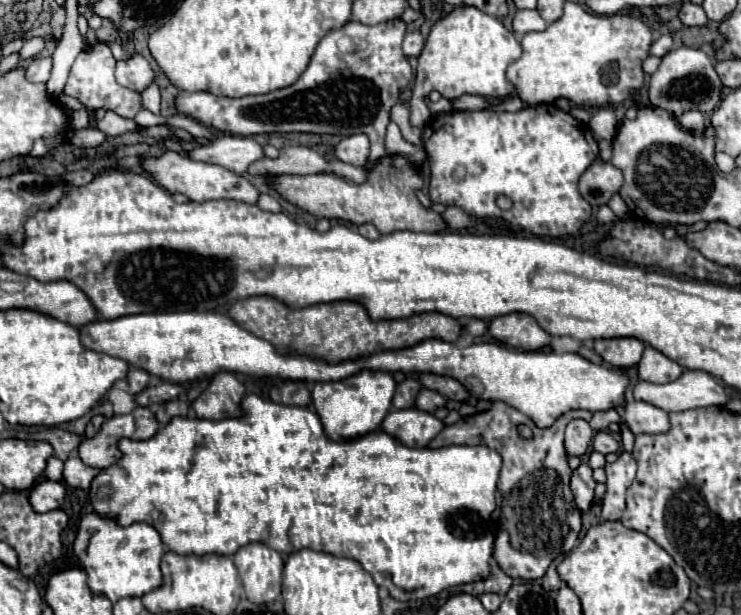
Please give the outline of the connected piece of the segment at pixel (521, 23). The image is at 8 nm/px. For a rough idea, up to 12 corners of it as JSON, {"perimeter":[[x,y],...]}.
{"perimeter":[[518,10],[514,32],[544,30],[546,22],[536,10]]}

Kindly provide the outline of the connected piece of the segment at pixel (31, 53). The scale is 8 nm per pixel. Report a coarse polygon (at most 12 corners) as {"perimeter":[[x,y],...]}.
{"perimeter":[[38,36],[26,40],[20,50],[22,60],[38,56],[46,40]]}

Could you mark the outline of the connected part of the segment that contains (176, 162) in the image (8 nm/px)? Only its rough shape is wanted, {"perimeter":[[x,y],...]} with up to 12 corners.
{"perimeter":[[176,152],[148,156],[144,170],[192,202],[256,204],[258,190],[218,164]]}

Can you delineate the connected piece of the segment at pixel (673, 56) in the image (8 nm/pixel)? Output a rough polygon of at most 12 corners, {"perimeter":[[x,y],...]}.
{"perimeter":[[702,50],[662,56],[652,106],[680,118],[710,114],[722,82]]}

